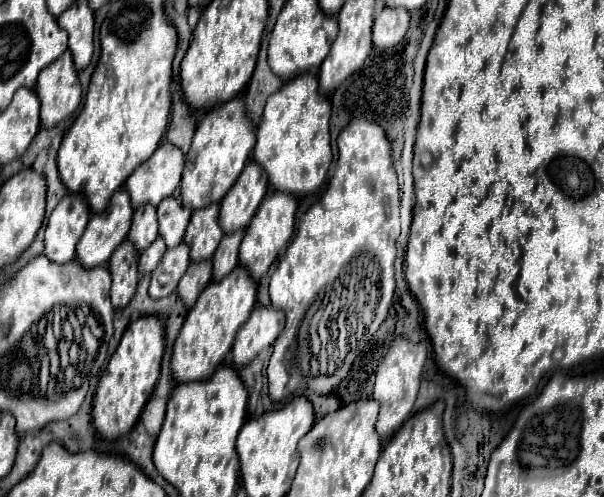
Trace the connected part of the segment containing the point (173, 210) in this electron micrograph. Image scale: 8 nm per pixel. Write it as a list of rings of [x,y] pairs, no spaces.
[[[176,197],[164,199],[158,205],[158,233],[168,247],[176,247],[186,231],[192,209],[182,207],[182,201]]]

